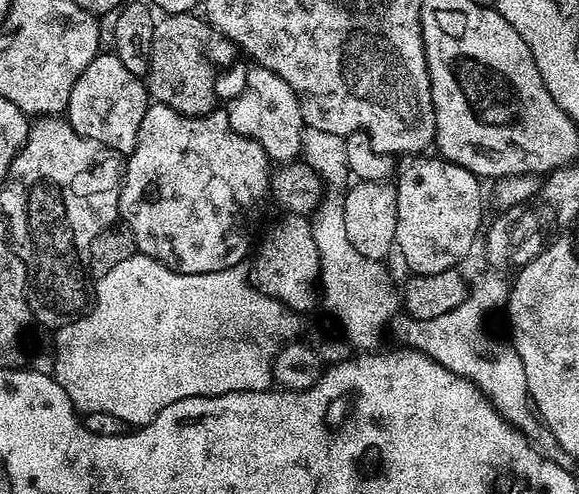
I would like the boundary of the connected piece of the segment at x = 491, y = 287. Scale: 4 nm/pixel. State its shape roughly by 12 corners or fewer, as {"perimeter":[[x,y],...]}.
{"perimeter":[[497,270],[456,309],[388,331],[475,383],[527,439],[544,427],[513,345],[482,328],[508,299]]}

